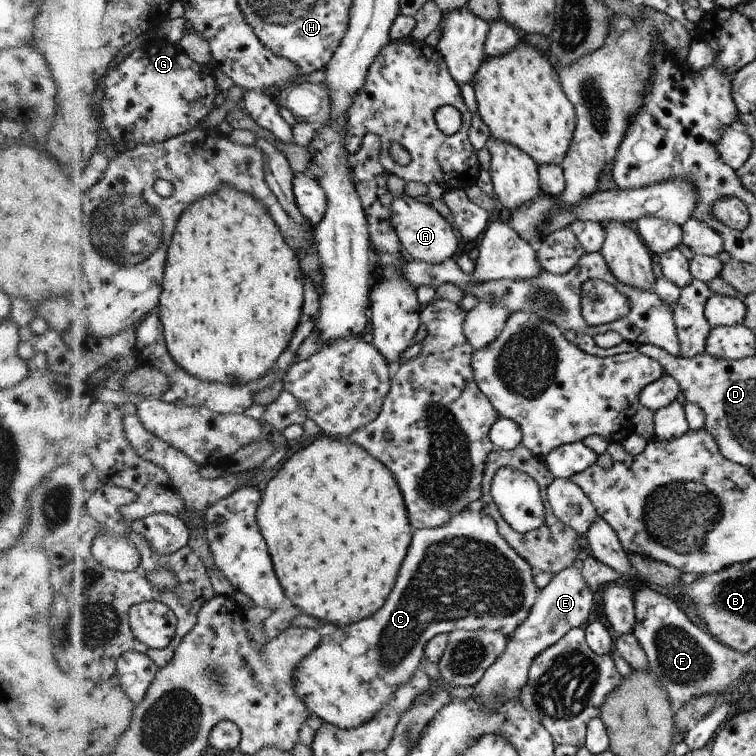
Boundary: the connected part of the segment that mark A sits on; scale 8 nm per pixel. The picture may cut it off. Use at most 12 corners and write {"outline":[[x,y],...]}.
{"outline":[[404,194],[390,222],[409,260],[440,264],[458,254],[450,224]]}

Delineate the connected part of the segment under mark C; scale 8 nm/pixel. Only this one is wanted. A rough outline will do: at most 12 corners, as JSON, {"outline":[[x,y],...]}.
{"outline":[[479,504],[414,530],[392,598],[324,635],[296,690],[381,712],[435,636],[510,637],[541,594]]}

